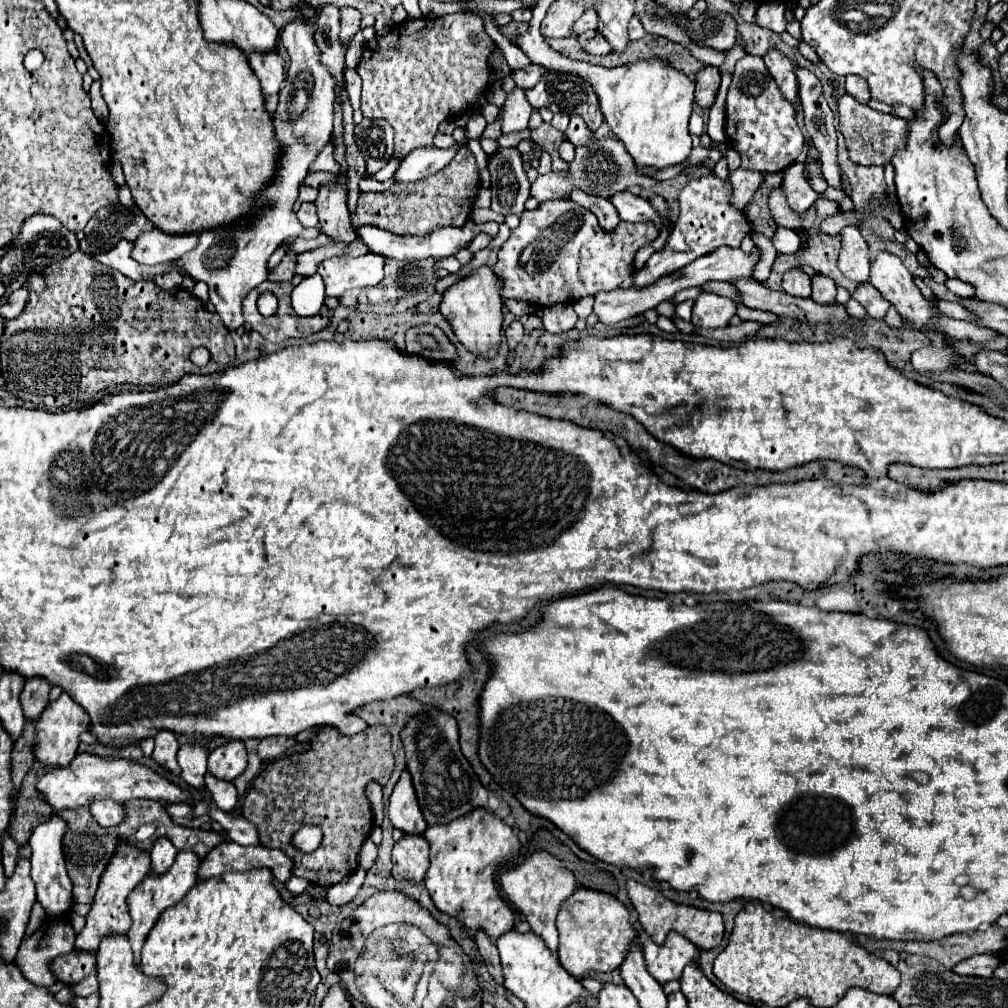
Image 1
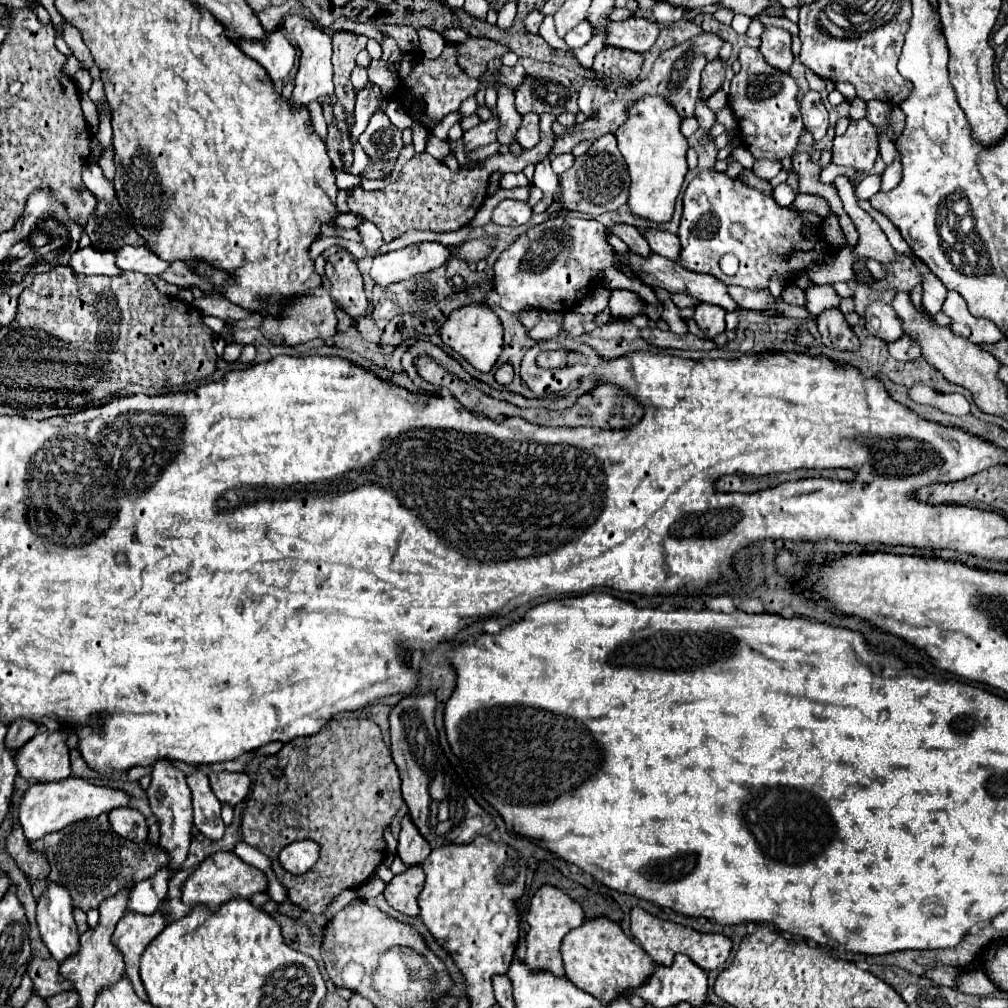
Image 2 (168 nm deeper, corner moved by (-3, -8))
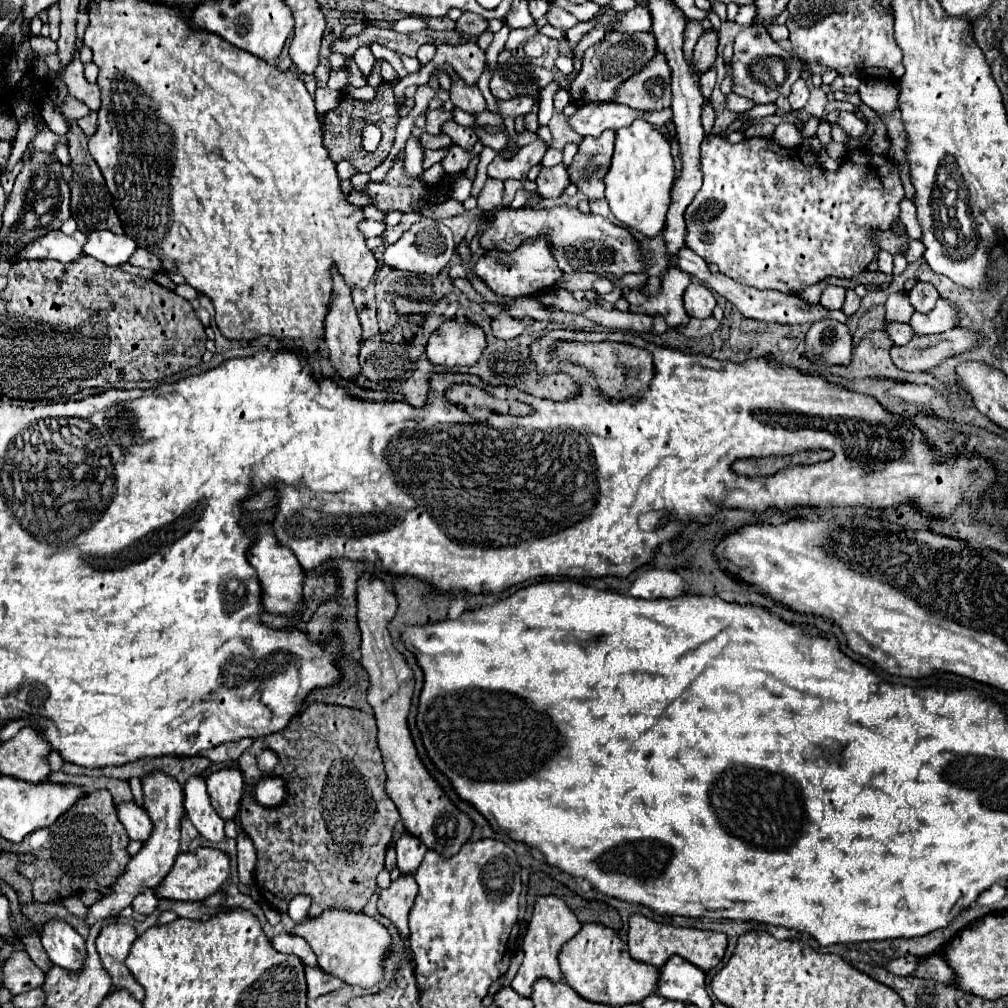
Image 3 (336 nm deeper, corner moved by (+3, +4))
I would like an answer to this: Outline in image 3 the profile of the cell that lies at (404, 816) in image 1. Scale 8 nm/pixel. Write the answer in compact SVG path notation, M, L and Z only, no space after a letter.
M404 834L396 842L396 852L398 852L398 870L400 870L400 874L414 874L418 870L418 864L422 862L422 858L426 854L426 848L414 836Z

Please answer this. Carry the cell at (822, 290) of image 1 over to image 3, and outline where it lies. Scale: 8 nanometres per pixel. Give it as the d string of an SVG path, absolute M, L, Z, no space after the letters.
M824 318L814 322L806 334L804 356L816 364L850 364L852 336L846 324Z

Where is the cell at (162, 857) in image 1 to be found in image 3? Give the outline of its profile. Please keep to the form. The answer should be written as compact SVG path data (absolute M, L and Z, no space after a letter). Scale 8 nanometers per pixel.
M144 890L132 902L132 910L138 912L138 914L144 914L144 916L150 916L156 910L156 906L158 906L158 900L156 900L156 896L154 896L152 890Z

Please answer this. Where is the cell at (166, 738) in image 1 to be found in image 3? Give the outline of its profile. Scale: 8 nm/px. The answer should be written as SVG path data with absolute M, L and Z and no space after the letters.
M152 772L142 780L142 788L144 788L144 806L146 812L154 824L154 834L150 836L150 840L142 846L142 850L130 860L130 864L126 866L124 876L120 876L120 880L116 880L112 884L112 892L104 894L98 902L94 902L88 908L88 916L84 918L84 922L88 926L94 926L96 922L106 920L108 916L120 916L120 912L132 904L132 900L144 892L146 888L156 888L164 876L170 872L174 858L178 854L178 846L180 846L180 822L182 822L182 802L184 802L184 794L180 784L170 778L164 772Z

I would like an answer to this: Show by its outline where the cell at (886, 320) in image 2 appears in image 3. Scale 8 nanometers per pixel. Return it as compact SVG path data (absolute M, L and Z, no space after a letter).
M894 322L894 324L886 324L884 326L884 330L886 330L886 334L890 336L890 340L896 344L896 346L904 346L908 340L912 340L912 328L908 326L908 324L898 324L898 322Z

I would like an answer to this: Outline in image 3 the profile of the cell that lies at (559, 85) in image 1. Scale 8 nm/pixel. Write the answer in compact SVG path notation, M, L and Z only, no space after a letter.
M512 56L506 64L498 64L490 78L490 92L498 100L510 100L514 96L532 96L554 80L556 72L530 64L526 58Z

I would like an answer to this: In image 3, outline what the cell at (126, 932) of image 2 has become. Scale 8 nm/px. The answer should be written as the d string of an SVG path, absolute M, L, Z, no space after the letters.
M110 924L102 928L96 938L96 950L102 962L102 968L112 978L112 990L128 990L136 1000L144 1000L144 988L130 976L124 960L130 952L132 942L136 940L136 930L128 924Z

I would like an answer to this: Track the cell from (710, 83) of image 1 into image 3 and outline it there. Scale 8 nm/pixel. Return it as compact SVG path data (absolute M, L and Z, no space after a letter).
M704 30L704 34L698 38L696 46L694 46L694 64L700 72L706 72L708 68L714 66L716 60L716 46L718 46L718 36L716 32Z

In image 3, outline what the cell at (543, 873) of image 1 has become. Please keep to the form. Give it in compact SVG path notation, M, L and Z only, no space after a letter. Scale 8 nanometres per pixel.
M540 896L536 900L536 906L534 906L534 914L532 914L532 920L528 924L528 932L524 936L524 962L516 974L516 978L512 980L512 988L516 992L520 992L522 996L530 998L530 992L532 992L532 986L534 986L534 980L540 980L540 978L548 978L550 982L560 982L562 980L562 972L560 972L560 966L558 966L558 952L562 948L562 944L566 944L570 938L574 938L578 932L580 932L582 924L576 920L574 912L556 896Z

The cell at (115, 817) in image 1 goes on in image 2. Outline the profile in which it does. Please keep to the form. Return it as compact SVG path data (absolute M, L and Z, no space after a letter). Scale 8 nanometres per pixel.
M116 808L108 816L110 816L112 830L118 836L122 836L126 840L132 840L132 842L146 840L146 836L148 836L146 818L138 810L134 810L134 808Z

